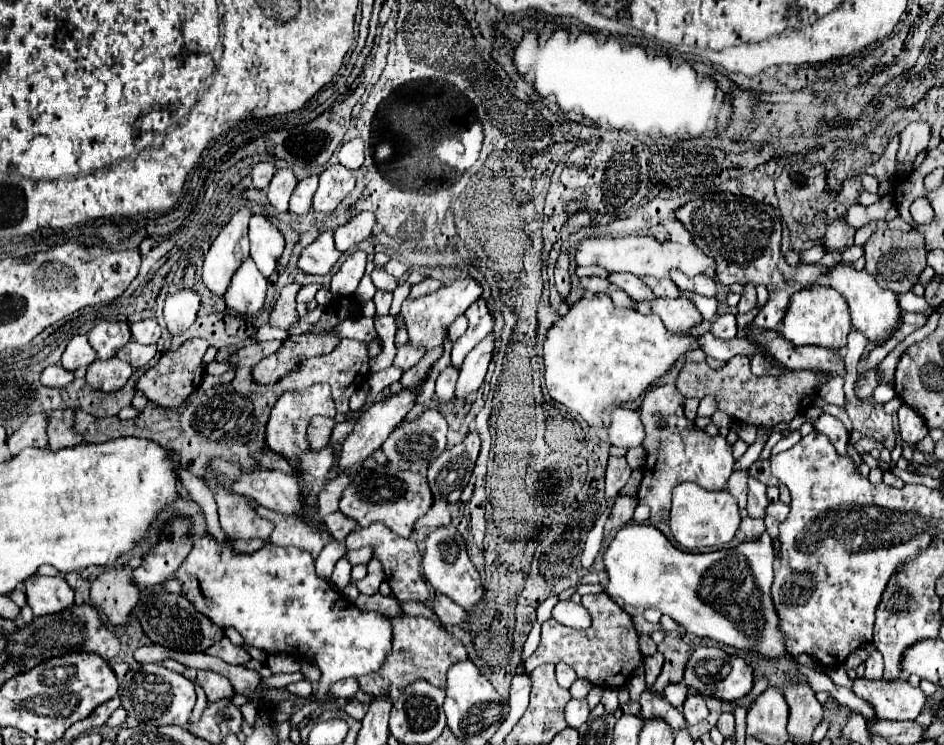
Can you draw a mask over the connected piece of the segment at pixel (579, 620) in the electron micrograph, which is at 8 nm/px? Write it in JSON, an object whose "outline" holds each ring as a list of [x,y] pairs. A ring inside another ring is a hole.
{"outline":[[[559,601],[553,607],[553,619],[559,621],[561,625],[567,625],[573,629],[587,629],[591,625],[587,609],[573,601]]]}

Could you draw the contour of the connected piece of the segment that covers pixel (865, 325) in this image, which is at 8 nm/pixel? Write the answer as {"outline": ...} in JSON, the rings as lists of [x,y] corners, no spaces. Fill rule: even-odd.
{"outline":[[[847,263],[835,265],[829,269],[829,285],[837,289],[849,303],[851,309],[851,321],[857,331],[861,331],[869,341],[887,341],[897,333],[903,325],[903,309],[899,307],[897,295],[893,291],[881,289],[877,281],[867,271],[855,271]]]}

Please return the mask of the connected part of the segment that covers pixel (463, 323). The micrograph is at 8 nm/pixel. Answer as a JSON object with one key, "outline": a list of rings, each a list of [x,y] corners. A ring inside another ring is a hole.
{"outline":[[[461,315],[461,317],[459,317],[459,319],[449,327],[449,341],[455,343],[455,341],[465,333],[465,331],[467,331],[467,319]]]}

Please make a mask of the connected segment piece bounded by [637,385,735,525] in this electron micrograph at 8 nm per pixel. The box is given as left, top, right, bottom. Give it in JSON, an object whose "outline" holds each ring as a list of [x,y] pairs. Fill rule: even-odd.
{"outline":[[[655,385],[655,387],[649,389],[649,393],[645,393],[643,403],[641,403],[641,421],[643,421],[643,427],[645,427],[645,433],[647,433],[647,437],[643,441],[643,447],[647,449],[649,459],[645,461],[645,467],[643,467],[645,473],[643,473],[643,481],[641,481],[637,499],[639,499],[639,503],[649,505],[649,509],[651,509],[649,521],[653,525],[661,523],[669,517],[671,491],[677,483],[693,481],[693,483],[701,485],[703,489],[709,489],[709,491],[721,491],[721,489],[727,487],[727,481],[733,475],[733,467],[735,467],[735,457],[731,453],[731,445],[721,435],[709,437],[705,431],[697,429],[693,425],[693,421],[689,421],[683,415],[683,395],[677,393],[675,385],[661,385],[661,387]]]}

